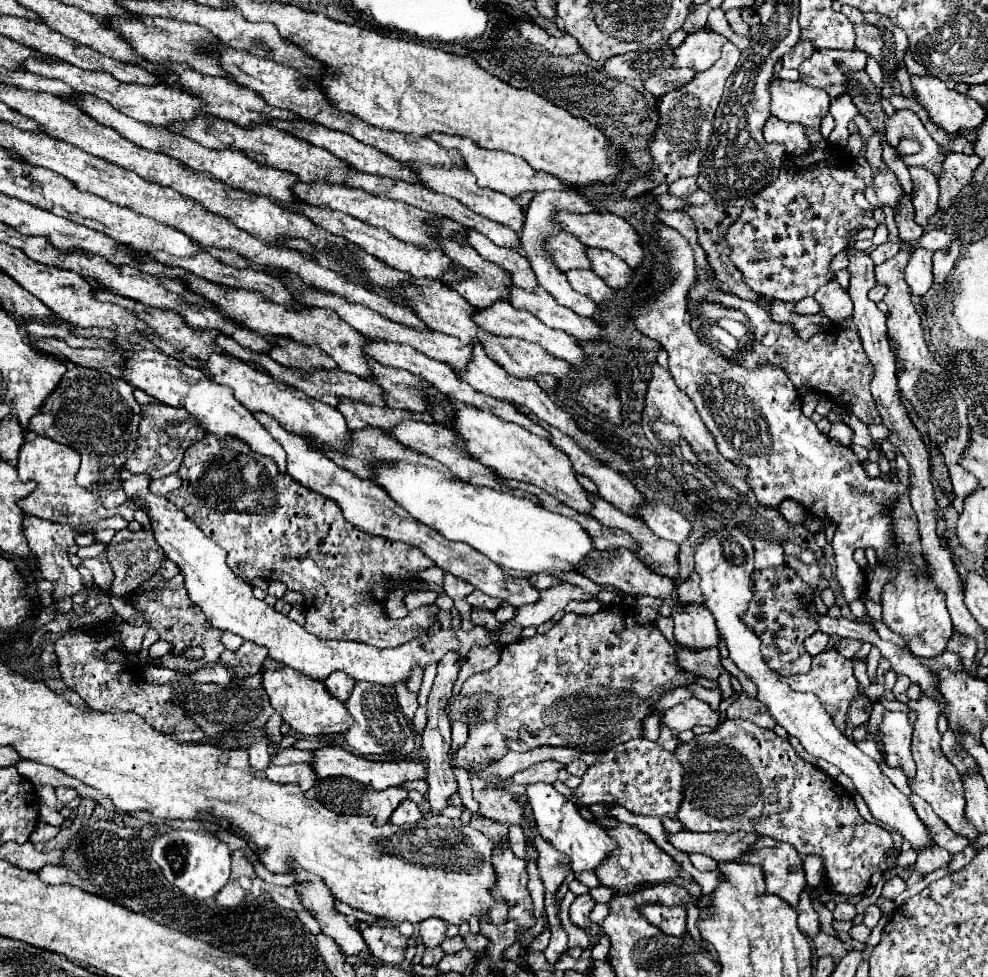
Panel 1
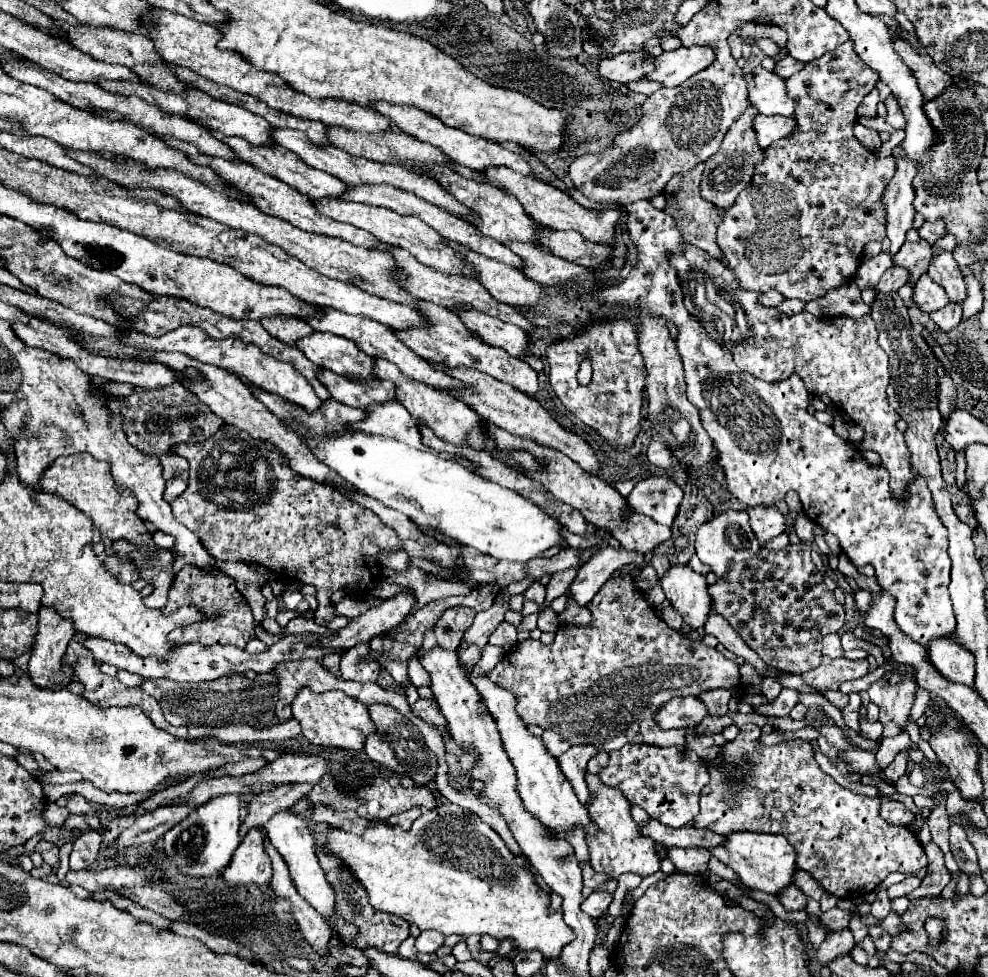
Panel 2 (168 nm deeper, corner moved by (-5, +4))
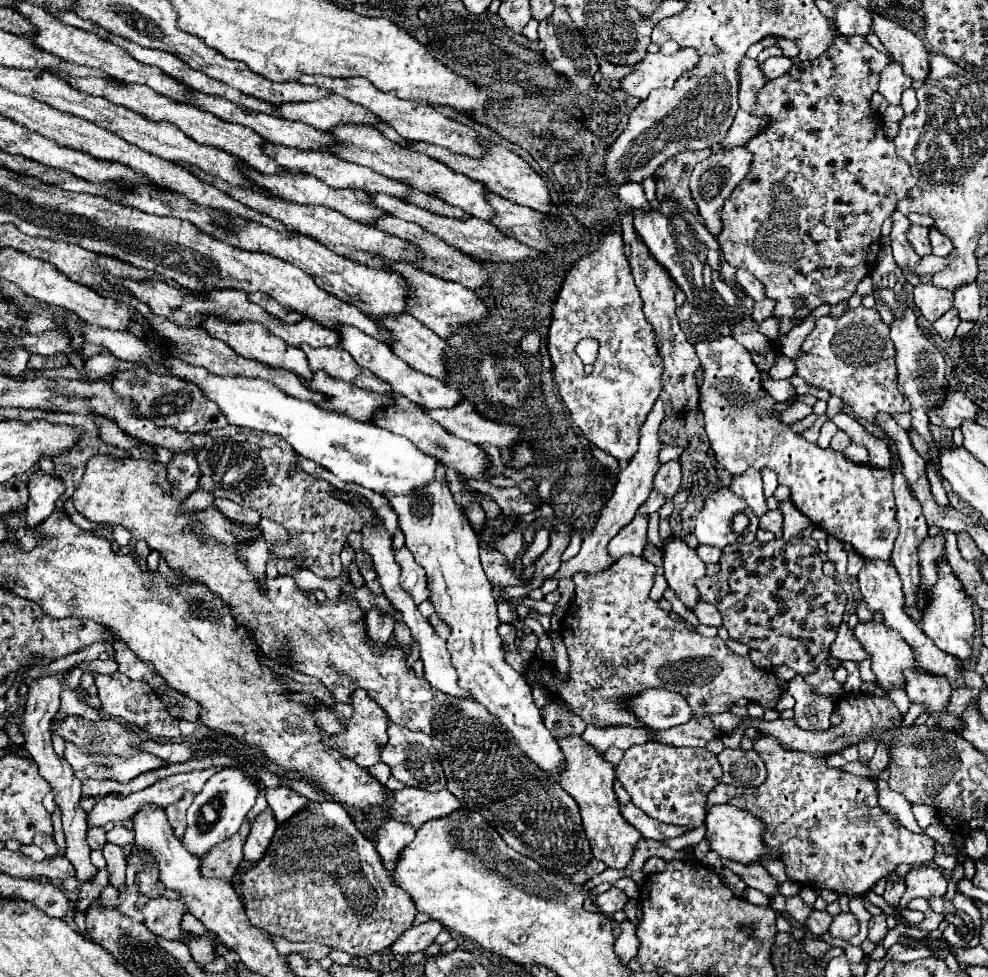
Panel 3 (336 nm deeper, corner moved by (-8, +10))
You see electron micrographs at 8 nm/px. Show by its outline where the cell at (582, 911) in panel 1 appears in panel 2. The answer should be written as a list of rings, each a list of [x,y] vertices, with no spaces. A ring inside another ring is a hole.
[[[594,891],[582,903],[582,911],[588,913],[592,919],[600,919],[604,915],[604,911],[608,909],[610,903],[612,903],[612,893],[608,893],[608,891]]]

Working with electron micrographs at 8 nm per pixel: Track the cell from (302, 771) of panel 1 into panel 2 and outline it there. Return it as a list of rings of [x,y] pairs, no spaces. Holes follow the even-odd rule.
[[[288,783],[288,785],[276,785],[270,791],[258,793],[248,801],[248,815],[244,817],[244,823],[240,827],[240,839],[252,829],[262,827],[268,823],[268,819],[278,811],[292,807],[300,797],[304,797],[312,787],[308,783]]]

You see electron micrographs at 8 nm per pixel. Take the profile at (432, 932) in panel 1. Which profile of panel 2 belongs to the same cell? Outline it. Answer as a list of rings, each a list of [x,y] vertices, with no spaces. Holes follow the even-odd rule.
[[[422,931],[416,939],[416,949],[420,953],[434,953],[438,947],[442,947],[444,935],[440,935],[438,931]]]

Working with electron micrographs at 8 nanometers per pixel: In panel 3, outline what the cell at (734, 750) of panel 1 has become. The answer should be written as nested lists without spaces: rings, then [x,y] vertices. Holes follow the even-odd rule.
[[[763,735],[754,742],[753,749],[757,751],[759,756],[765,765],[767,765],[767,779],[761,783],[758,787],[733,787],[733,785],[725,785],[725,783],[719,783],[711,793],[709,793],[709,801],[707,801],[707,809],[711,809],[713,805],[721,805],[721,803],[727,803],[727,805],[733,805],[733,807],[739,807],[739,809],[745,809],[749,813],[753,813],[755,817],[759,817],[765,827],[767,827],[767,845],[771,847],[777,847],[781,851],[781,861],[785,863],[787,867],[787,875],[791,881],[803,885],[803,887],[815,887],[815,889],[829,889],[829,891],[835,891],[839,895],[849,895],[849,897],[859,897],[859,895],[865,895],[867,891],[873,889],[873,885],[881,879],[881,877],[887,877],[899,863],[907,863],[911,867],[917,867],[917,865],[929,865],[935,857],[935,841],[927,835],[915,835],[911,833],[909,829],[905,829],[897,815],[891,815],[889,811],[885,811],[881,805],[879,805],[879,791],[877,791],[877,783],[873,779],[867,779],[867,777],[857,777],[853,773],[847,773],[843,769],[833,769],[827,765],[825,757],[821,753],[805,753],[805,751],[793,751],[793,749],[785,749],[779,741],[775,741],[775,737],[771,735]]]

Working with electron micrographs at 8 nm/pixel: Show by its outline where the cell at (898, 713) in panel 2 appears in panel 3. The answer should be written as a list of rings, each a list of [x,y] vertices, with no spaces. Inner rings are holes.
[[[859,623],[855,627],[855,637],[863,645],[863,649],[871,655],[873,673],[877,683],[885,689],[905,689],[905,671],[915,669],[915,657],[907,643],[887,629],[883,623]]]

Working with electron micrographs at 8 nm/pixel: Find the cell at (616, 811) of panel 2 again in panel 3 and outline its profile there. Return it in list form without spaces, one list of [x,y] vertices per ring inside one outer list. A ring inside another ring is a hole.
[[[567,737],[559,741],[559,747],[565,755],[565,773],[561,787],[579,803],[583,829],[589,839],[593,857],[601,859],[607,867],[625,869],[635,853],[637,843],[643,837],[631,823],[625,821],[625,817],[619,811],[619,801],[613,789],[615,767],[607,763],[599,753],[593,753],[593,749],[587,749],[581,737]]]

